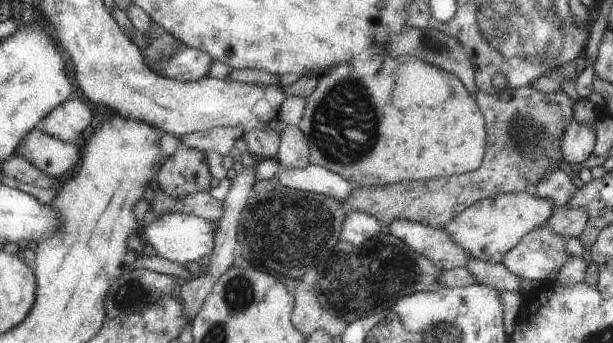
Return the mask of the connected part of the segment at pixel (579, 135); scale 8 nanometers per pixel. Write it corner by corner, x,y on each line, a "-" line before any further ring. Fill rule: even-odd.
575,119
570,120
561,139
562,160
569,164
582,163
592,154
594,142
595,131
593,126
588,127
578,123

